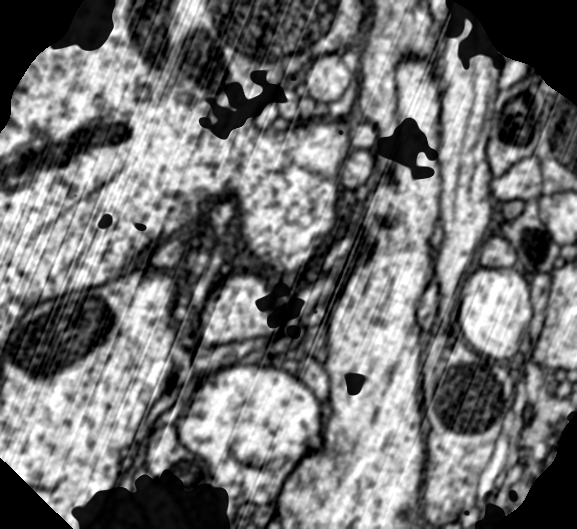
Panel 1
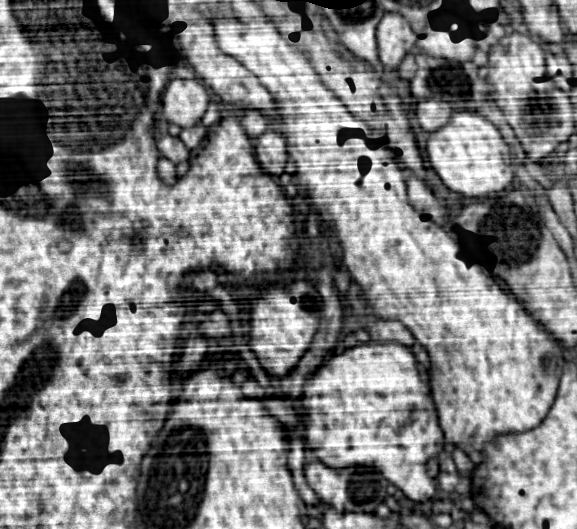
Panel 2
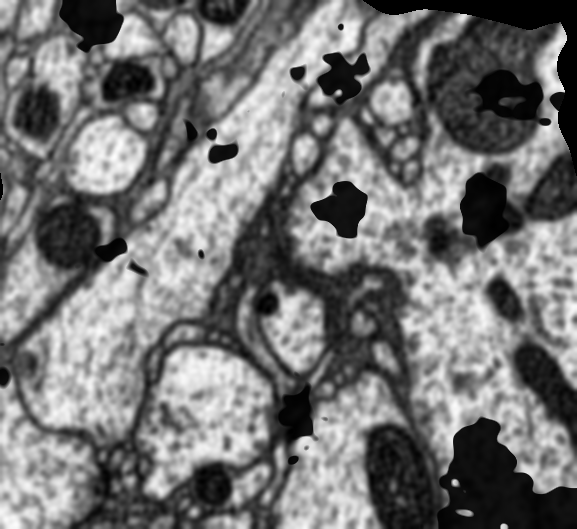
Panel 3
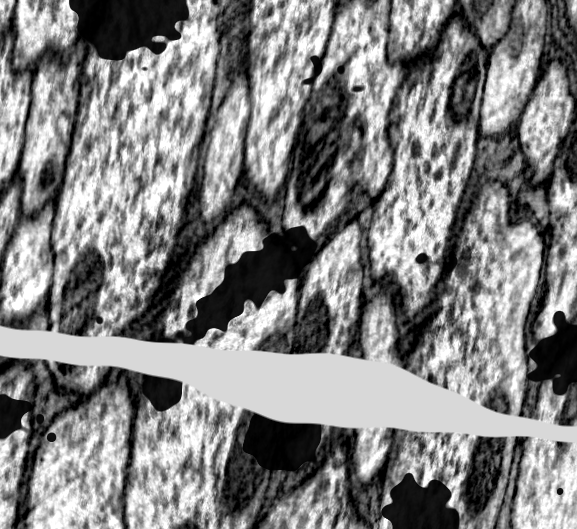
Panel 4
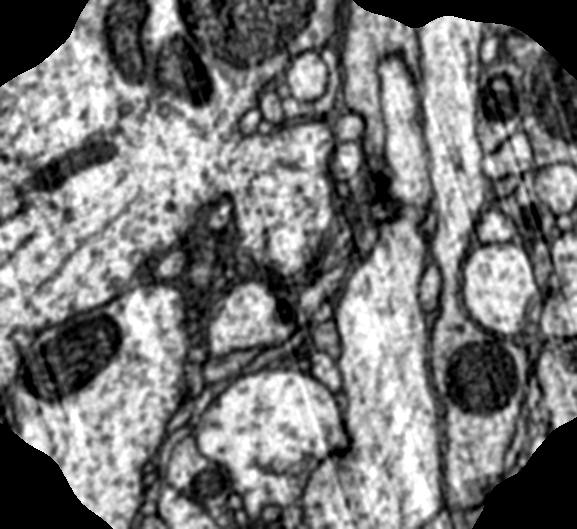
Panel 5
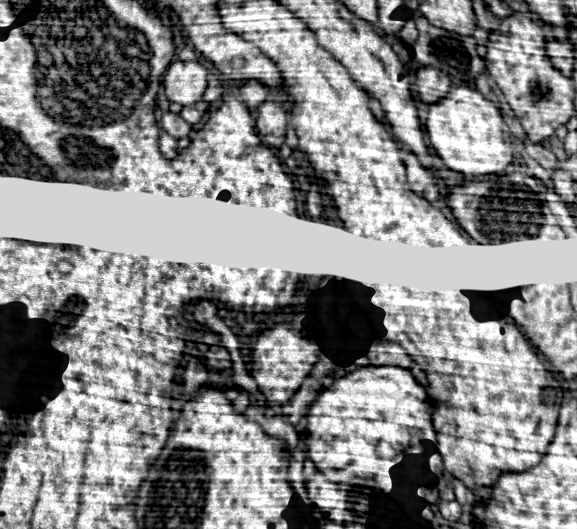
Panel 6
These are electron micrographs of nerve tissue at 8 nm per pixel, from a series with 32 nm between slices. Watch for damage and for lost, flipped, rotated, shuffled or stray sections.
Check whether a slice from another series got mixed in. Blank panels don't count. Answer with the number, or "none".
4

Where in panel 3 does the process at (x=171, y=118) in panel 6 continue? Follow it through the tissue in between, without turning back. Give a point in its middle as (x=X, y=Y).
(x=407, y=147)

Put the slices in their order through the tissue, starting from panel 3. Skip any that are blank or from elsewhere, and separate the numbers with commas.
3, 2, 6, 1, 5

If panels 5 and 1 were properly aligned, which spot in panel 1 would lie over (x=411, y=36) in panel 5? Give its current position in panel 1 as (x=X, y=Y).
(x=436, y=51)

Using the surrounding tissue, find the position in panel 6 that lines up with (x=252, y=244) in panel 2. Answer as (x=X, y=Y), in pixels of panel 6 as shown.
(x=252, y=277)

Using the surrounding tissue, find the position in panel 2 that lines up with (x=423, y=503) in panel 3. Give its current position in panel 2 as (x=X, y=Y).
(x=153, y=503)

